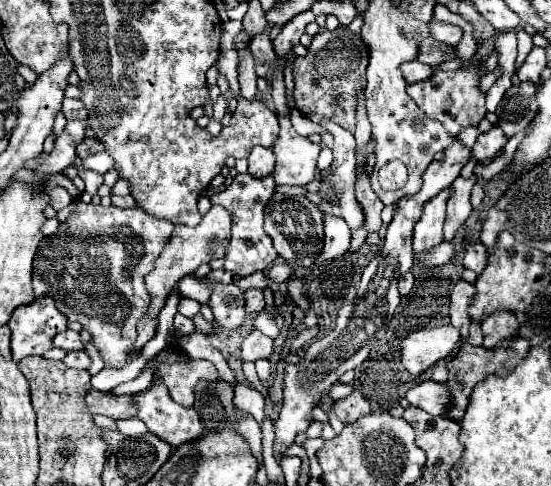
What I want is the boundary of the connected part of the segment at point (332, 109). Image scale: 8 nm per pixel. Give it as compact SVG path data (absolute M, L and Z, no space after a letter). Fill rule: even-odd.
M349 27L347 29L337 29L337 31L327 31L321 29L309 49L309 53L303 57L297 57L293 61L293 81L295 81L295 107L311 121L319 121L321 117L333 119L339 123L343 129L353 133L355 127L355 91L357 87L365 85L365 67L367 67L367 51L365 45L361 43L359 33L353 33ZM333 91L341 91L345 95L345 103L339 105L333 99Z

